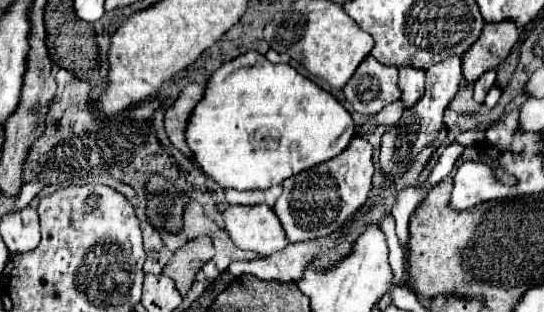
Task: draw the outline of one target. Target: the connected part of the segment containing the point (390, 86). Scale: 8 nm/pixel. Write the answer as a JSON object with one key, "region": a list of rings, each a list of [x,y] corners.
{"region":[[[371,55],[357,67],[343,87],[345,99],[359,111],[359,105],[371,105],[371,113],[379,113],[387,103],[401,97],[397,85],[397,67],[385,67]]]}

